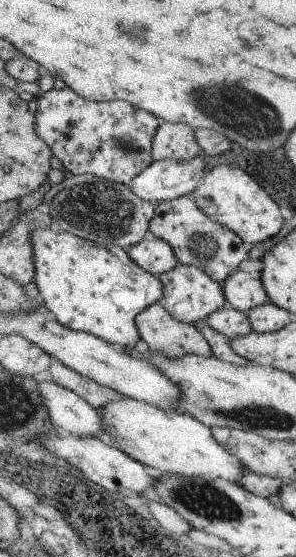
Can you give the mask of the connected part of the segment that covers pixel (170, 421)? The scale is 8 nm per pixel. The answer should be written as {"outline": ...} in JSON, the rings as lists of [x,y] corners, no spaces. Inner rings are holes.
{"outline":[[[125,397],[124,400],[117,400],[105,408],[99,408],[99,412],[105,418],[109,441],[139,462],[161,472],[201,476],[213,481],[215,478],[223,478],[237,484],[241,483],[246,472],[237,456],[229,454],[224,446],[219,446],[219,442],[213,438],[212,428],[175,408],[162,409],[149,402]]]}

